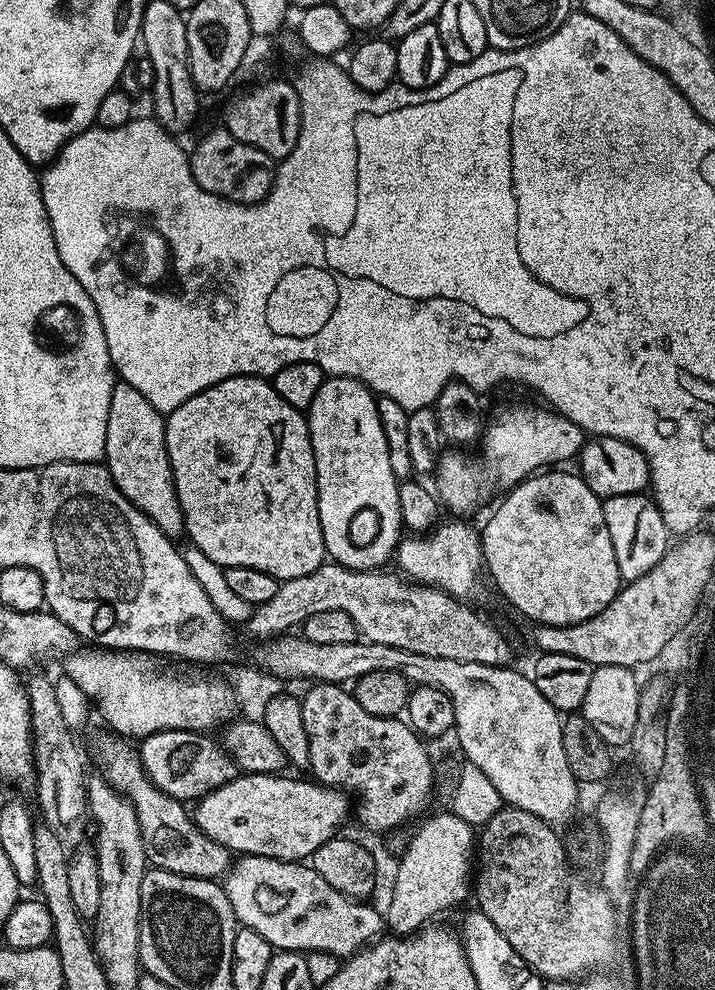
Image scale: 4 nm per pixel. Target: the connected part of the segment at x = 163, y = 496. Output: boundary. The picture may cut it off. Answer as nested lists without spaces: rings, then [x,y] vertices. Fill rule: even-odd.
[[[120,382],[112,390],[110,414],[106,418],[106,446],[103,463],[118,490],[142,514],[149,516],[171,538],[183,537],[184,511],[180,508],[176,483],[166,450],[165,417],[134,386]]]

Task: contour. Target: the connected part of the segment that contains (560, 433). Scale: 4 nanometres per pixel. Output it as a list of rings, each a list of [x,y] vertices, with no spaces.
[[[516,404],[513,408],[504,408],[493,414],[492,425],[485,432],[483,429],[484,472],[492,479],[494,487],[511,490],[529,476],[549,466],[563,465],[560,464],[563,460],[571,456],[573,459],[579,453],[586,439],[582,429],[559,412],[544,408],[535,408],[532,404]]]

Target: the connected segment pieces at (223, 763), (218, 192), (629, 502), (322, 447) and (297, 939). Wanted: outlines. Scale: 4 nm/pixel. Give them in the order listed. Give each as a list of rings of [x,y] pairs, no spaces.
[[[156,732],[153,736],[143,737],[141,744],[144,745],[139,745],[138,758],[143,761],[148,777],[160,787],[160,791],[170,794],[181,802],[189,802],[188,800],[196,802],[226,786],[238,776],[236,770],[238,764],[231,752],[223,743],[215,744],[210,737],[211,735],[203,732]]]
[[[220,128],[206,133],[193,148],[190,148],[188,165],[192,171],[194,182],[198,182],[198,186],[202,186],[202,190],[215,196],[222,196],[226,200],[248,202],[262,200],[271,187],[274,175],[270,157],[262,150],[242,142],[231,130]]]
[[[631,492],[609,496],[603,501],[606,530],[610,530],[610,542],[614,542],[614,558],[618,558],[621,581],[640,579],[660,560],[665,559],[670,533],[662,522],[662,514],[656,508],[651,495]]]
[[[328,376],[318,394],[314,394],[314,402],[306,410],[316,463],[318,514],[322,522],[324,551],[335,563],[343,568],[352,568],[355,572],[383,569],[391,556],[393,559],[402,540],[400,484],[394,470],[390,470],[390,450],[386,446],[386,434],[378,418],[376,401],[372,389],[362,381],[352,376]]]
[[[241,855],[237,860],[240,861],[231,865],[226,883],[236,919],[243,927],[262,934],[262,938],[266,938],[273,949],[301,954],[333,952],[338,957],[347,958],[381,935],[382,916],[371,908],[371,903],[349,900],[334,890],[334,886],[330,886],[330,882],[326,882],[326,878],[319,876],[307,863],[275,860],[273,856]]]

